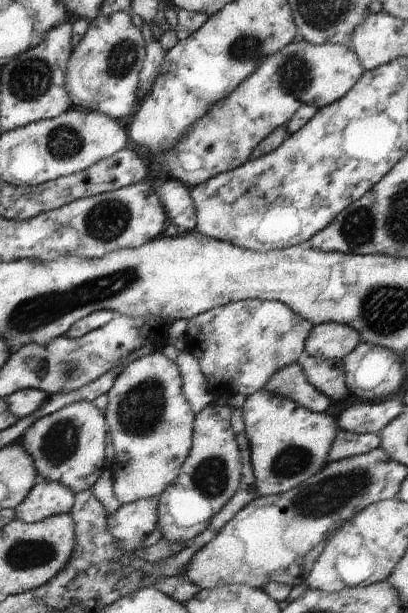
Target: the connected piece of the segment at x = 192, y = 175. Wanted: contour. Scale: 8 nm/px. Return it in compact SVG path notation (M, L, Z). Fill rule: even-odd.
M306 41L290 43L278 53L264 59L264 63L254 71L246 81L240 85L228 97L216 101L210 107L209 113L204 113L200 121L186 127L184 137L174 143L174 149L164 153L162 161L153 156L168 170L168 177L184 183L188 187L196 187L206 183L209 179L221 173L232 171L244 165L251 159L252 151L258 147L261 141L270 135L277 127L286 125L301 105L313 105L316 109L322 109L327 105L336 103L358 83L359 77L364 73L359 57L349 46L342 44L318 44L314 45Z

